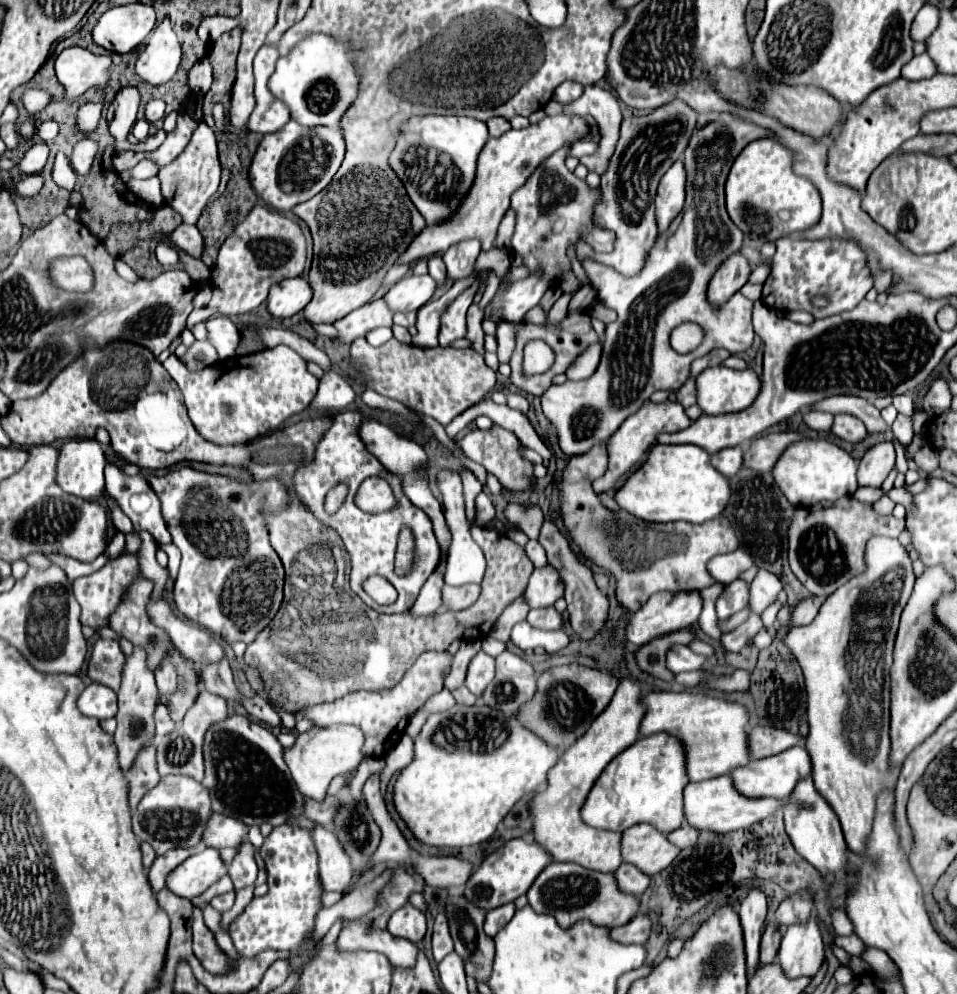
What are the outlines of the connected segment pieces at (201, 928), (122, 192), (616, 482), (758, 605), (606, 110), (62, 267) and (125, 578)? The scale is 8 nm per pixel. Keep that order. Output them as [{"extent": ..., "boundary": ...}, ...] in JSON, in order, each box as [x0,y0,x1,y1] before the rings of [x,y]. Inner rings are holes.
[{"extent":[192,908,228,974],"boundary":[[[200,908],[192,910],[192,934],[194,934],[194,954],[196,954],[196,958],[202,962],[202,966],[208,972],[222,974],[228,966],[228,956],[218,950],[214,934],[206,928],[206,924],[202,920]]]},{"extent":[76,118,154,240],"boundary":[[[102,118],[98,122],[98,128],[94,132],[90,132],[88,136],[96,138],[96,142],[100,146],[100,150],[98,150],[98,164],[92,166],[92,172],[90,172],[90,176],[86,180],[80,176],[78,184],[76,184],[76,190],[82,192],[84,198],[86,198],[86,206],[80,208],[80,214],[82,216],[92,216],[94,214],[94,222],[84,222],[88,226],[88,230],[96,238],[104,240],[110,234],[110,228],[116,222],[120,222],[120,220],[128,220],[128,222],[152,220],[154,218],[154,208],[150,210],[148,204],[142,198],[132,198],[128,186],[118,178],[118,172],[114,170],[112,158],[114,158],[114,152],[116,152],[116,138],[108,132],[108,122]]]},{"extent":[594,400,690,492],"boundary":[[[666,400],[662,404],[654,404],[654,402],[644,404],[636,414],[632,414],[628,420],[624,420],[624,424],[608,440],[608,444],[606,444],[608,468],[606,468],[602,478],[594,480],[594,490],[596,492],[602,492],[602,490],[614,492],[636,468],[642,466],[644,456],[648,454],[650,446],[656,444],[656,438],[660,434],[664,434],[664,432],[678,432],[678,430],[684,430],[688,426],[690,426],[690,418],[684,414],[682,404],[672,402],[672,400]]]},{"extent":[750,570,782,614],"boundary":[[[758,570],[756,578],[750,584],[750,606],[756,614],[762,614],[766,606],[770,606],[778,592],[782,590],[782,582],[768,570]]]},{"extent":[544,84,622,174],"boundary":[[[588,84],[584,86],[584,94],[568,104],[568,106],[560,106],[556,102],[550,102],[544,108],[546,114],[580,114],[580,116],[592,116],[598,126],[600,126],[600,150],[594,156],[584,156],[580,158],[580,164],[584,164],[588,170],[594,170],[598,174],[602,174],[606,170],[606,162],[612,156],[612,150],[618,142],[618,130],[622,124],[622,112],[620,112],[620,102],[616,98],[616,94],[610,88],[598,86],[598,84]]]},{"extent":[48,256,94,292],"boundary":[[[82,256],[52,258],[48,280],[64,292],[90,292],[94,288],[94,270]]]},{"extent":[72,554,138,628],"boundary":[[[130,554],[130,556],[120,556],[112,562],[108,562],[102,570],[90,574],[90,576],[82,576],[78,580],[72,582],[72,588],[74,588],[74,594],[78,596],[78,604],[82,608],[82,616],[80,616],[80,622],[82,624],[88,624],[92,628],[96,626],[102,626],[102,624],[108,624],[108,616],[114,612],[116,604],[120,602],[120,594],[124,594],[124,588],[134,580],[134,576],[138,576],[138,562],[136,562],[136,554]]]}]

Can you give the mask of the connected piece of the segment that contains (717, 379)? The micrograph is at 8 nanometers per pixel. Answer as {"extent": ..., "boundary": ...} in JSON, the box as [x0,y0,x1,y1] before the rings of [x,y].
{"extent":[696,364,760,414],"boundary":[[[724,364],[706,368],[696,378],[698,406],[704,414],[732,414],[746,410],[760,392],[754,370],[732,370]]]}

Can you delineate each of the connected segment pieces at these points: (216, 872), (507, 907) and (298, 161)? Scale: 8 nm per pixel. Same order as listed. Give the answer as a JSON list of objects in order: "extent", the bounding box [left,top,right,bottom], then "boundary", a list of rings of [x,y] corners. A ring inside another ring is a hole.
[{"extent":[166,848,228,898],"boundary":[[[202,848],[174,868],[166,884],[174,894],[192,898],[208,890],[214,882],[226,876],[226,872],[228,868],[220,852],[216,848]]]},{"extent":[484,904,516,936],"boundary":[[[504,904],[504,906],[498,906],[494,908],[492,912],[488,912],[486,916],[486,922],[484,922],[484,932],[488,936],[494,936],[500,928],[504,928],[504,924],[508,924],[512,920],[516,912],[516,906],[514,904]]]},{"extent":[250,120,344,212],"boundary":[[[290,120],[282,130],[274,134],[266,134],[264,140],[260,142],[250,166],[250,182],[256,194],[264,200],[264,204],[284,212],[284,210],[292,210],[296,204],[306,202],[312,196],[316,196],[320,190],[324,190],[332,182],[342,160],[344,160],[344,134],[340,134],[340,126],[306,128],[306,126],[300,126],[296,120]]]}]

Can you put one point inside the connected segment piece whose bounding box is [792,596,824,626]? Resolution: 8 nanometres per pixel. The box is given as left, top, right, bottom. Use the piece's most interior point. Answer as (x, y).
(806, 610)

